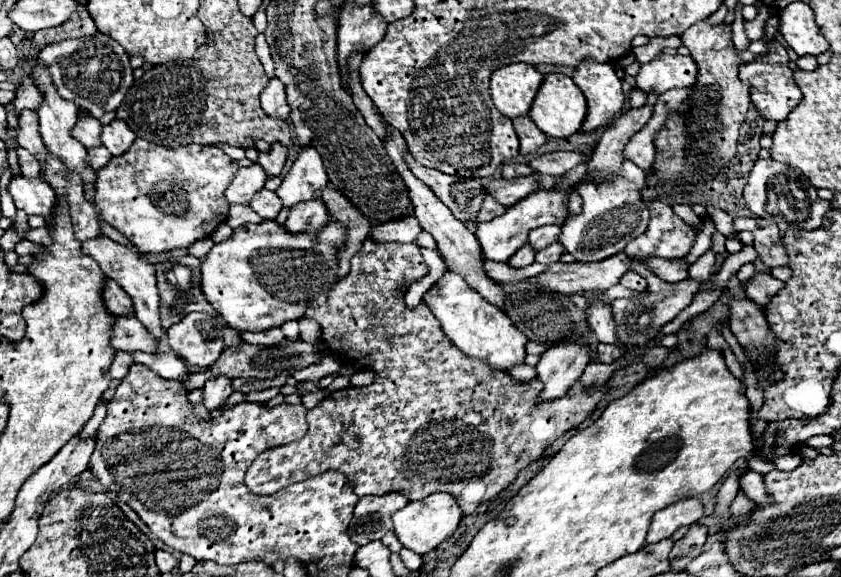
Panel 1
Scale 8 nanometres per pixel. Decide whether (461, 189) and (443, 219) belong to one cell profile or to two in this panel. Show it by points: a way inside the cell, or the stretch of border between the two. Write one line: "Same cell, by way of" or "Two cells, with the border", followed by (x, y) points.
Two cells, with the border (421, 180), (451, 210), (457, 220), (472, 226)

